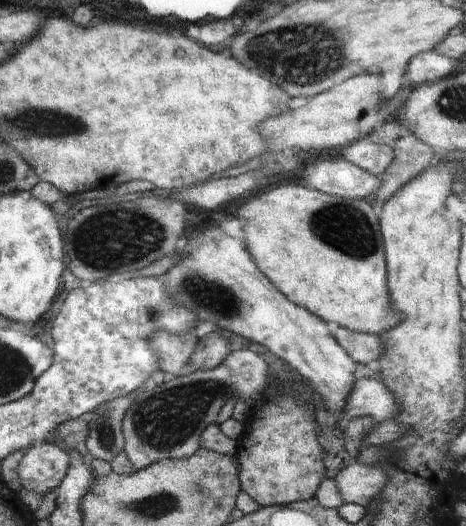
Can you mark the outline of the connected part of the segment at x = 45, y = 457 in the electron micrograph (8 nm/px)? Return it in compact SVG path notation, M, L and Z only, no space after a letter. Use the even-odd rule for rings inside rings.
M44 442L28 448L18 465L18 476L23 488L43 495L61 483L69 466L69 454L62 447Z

